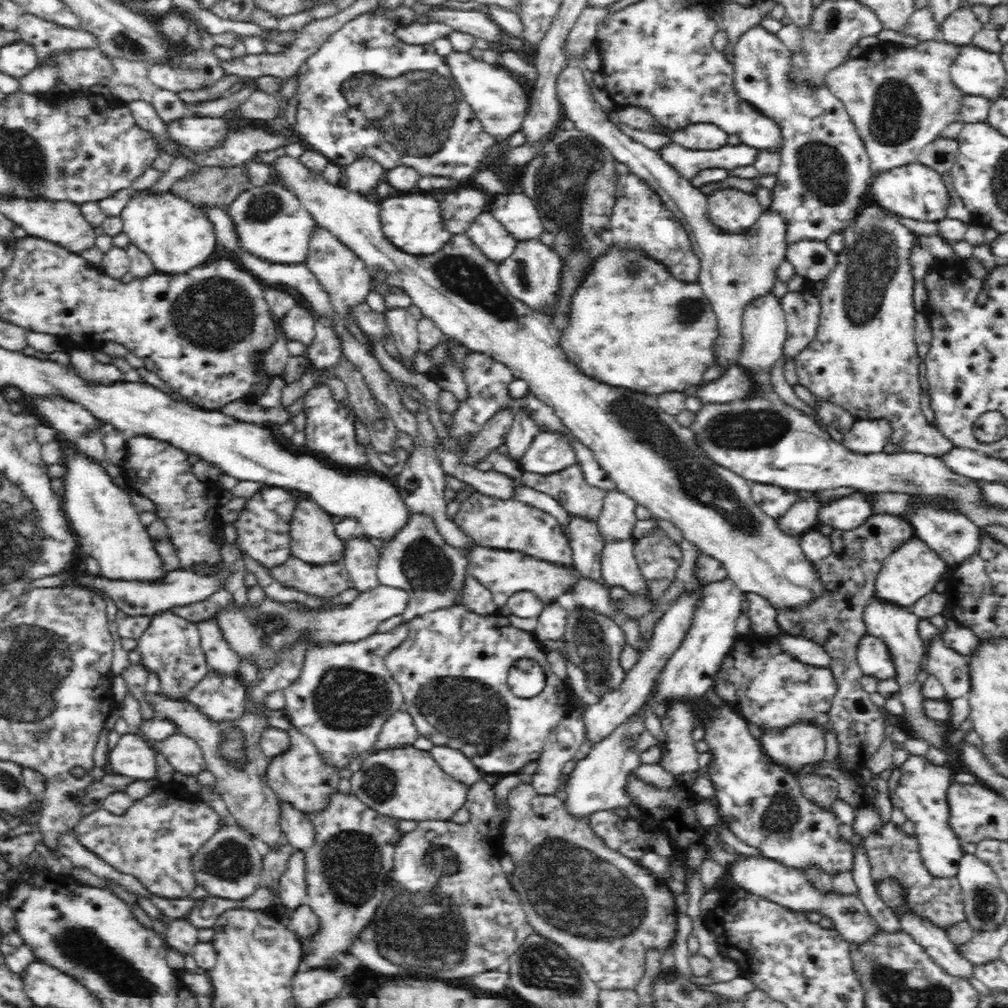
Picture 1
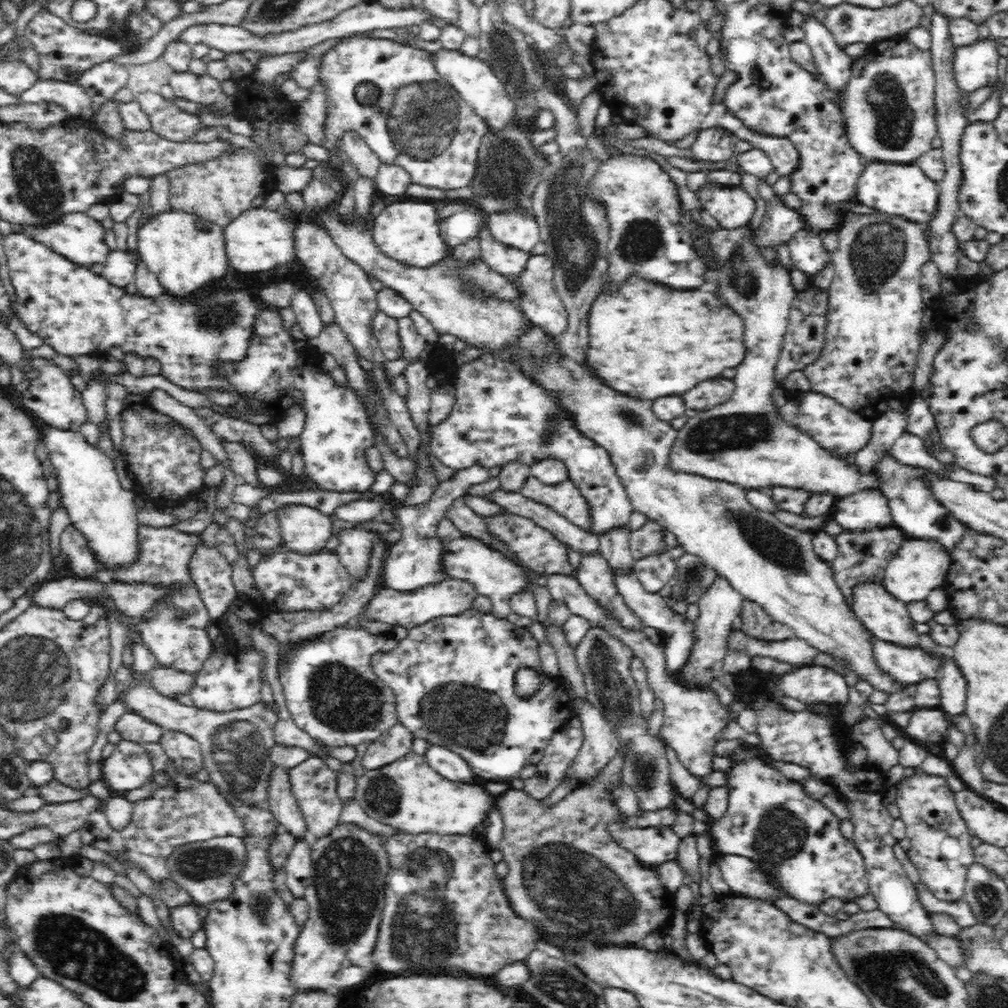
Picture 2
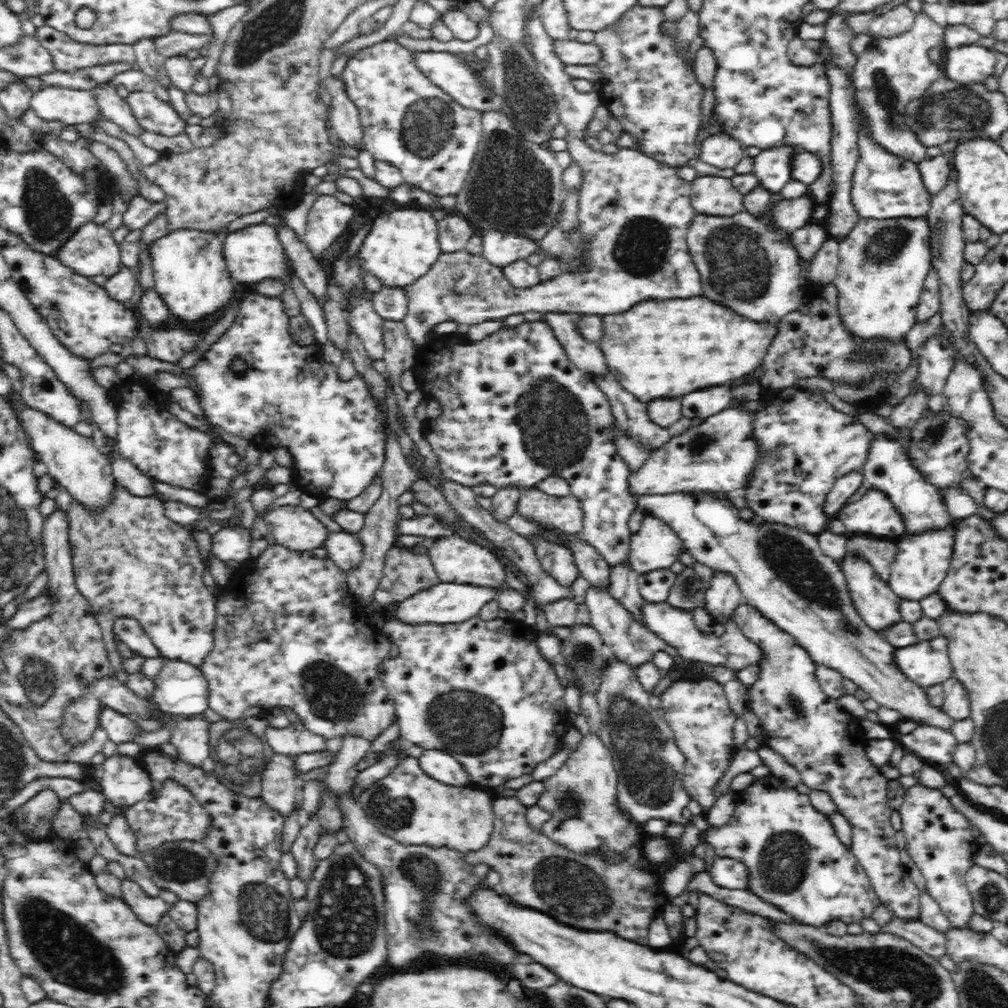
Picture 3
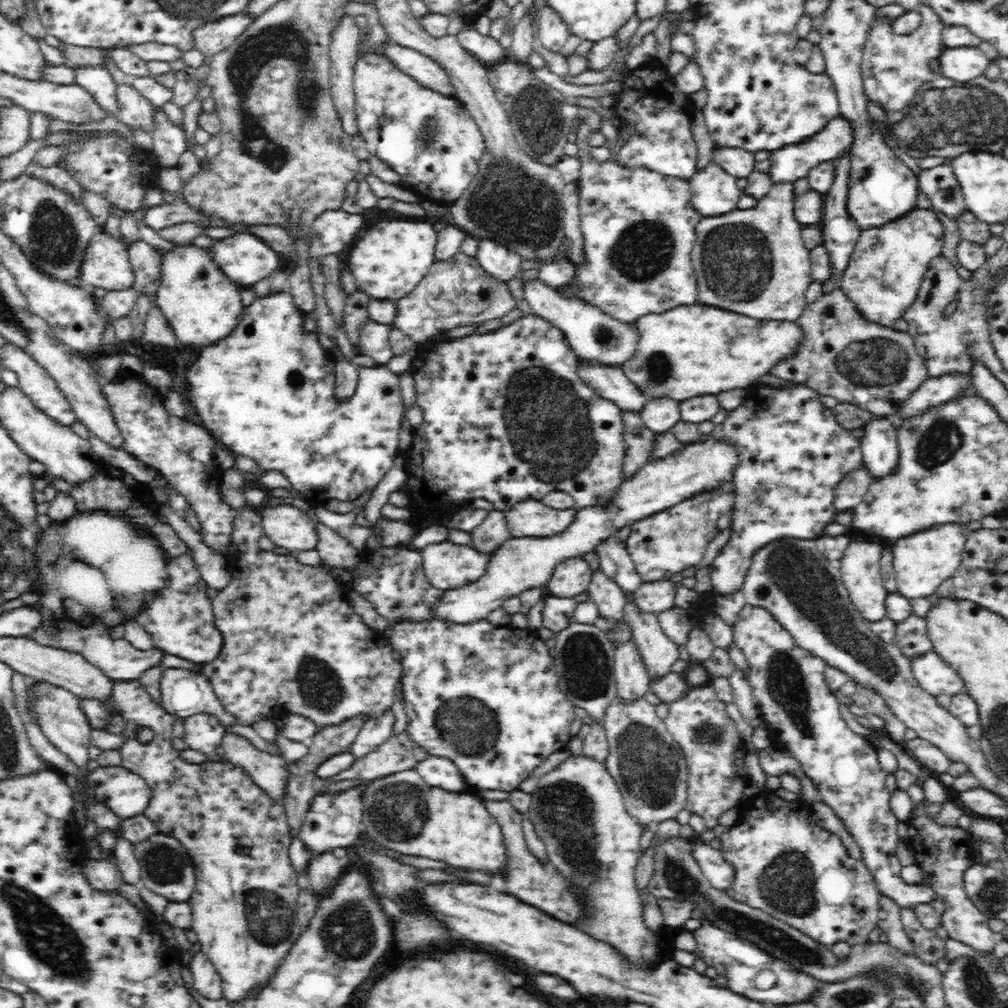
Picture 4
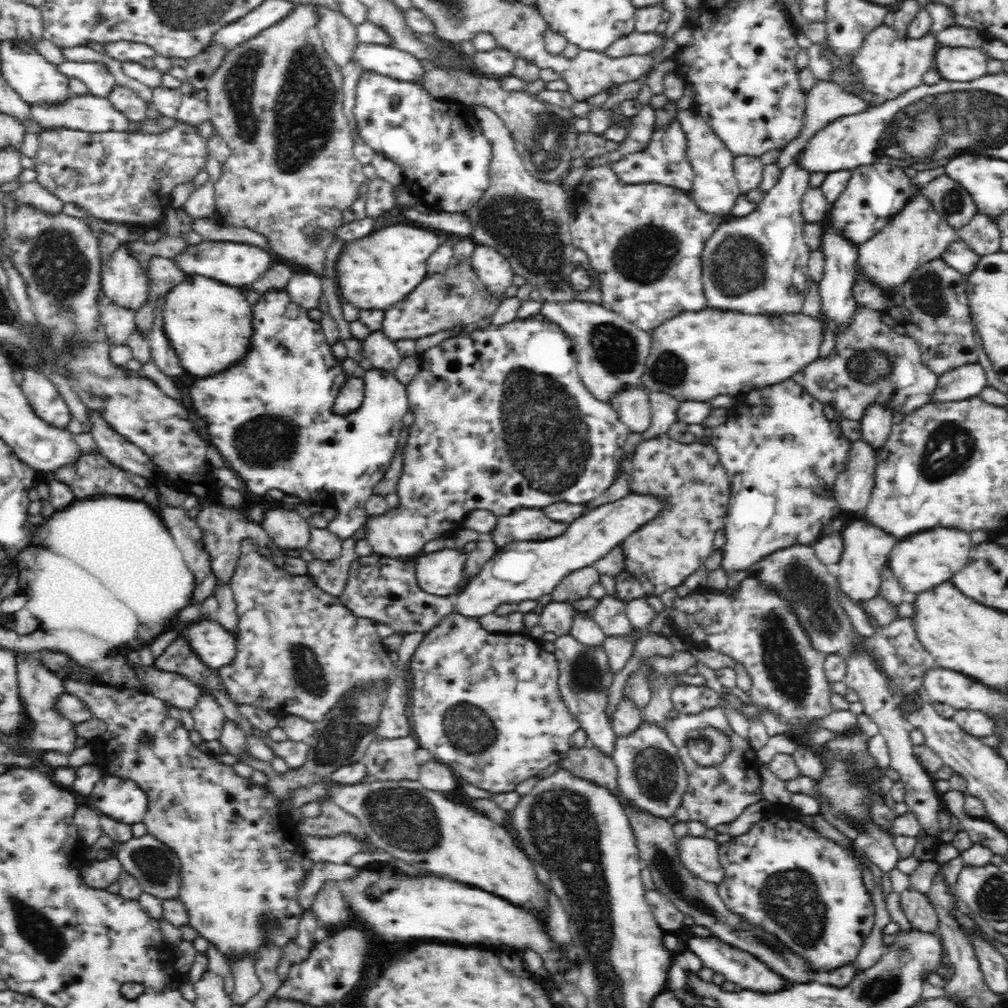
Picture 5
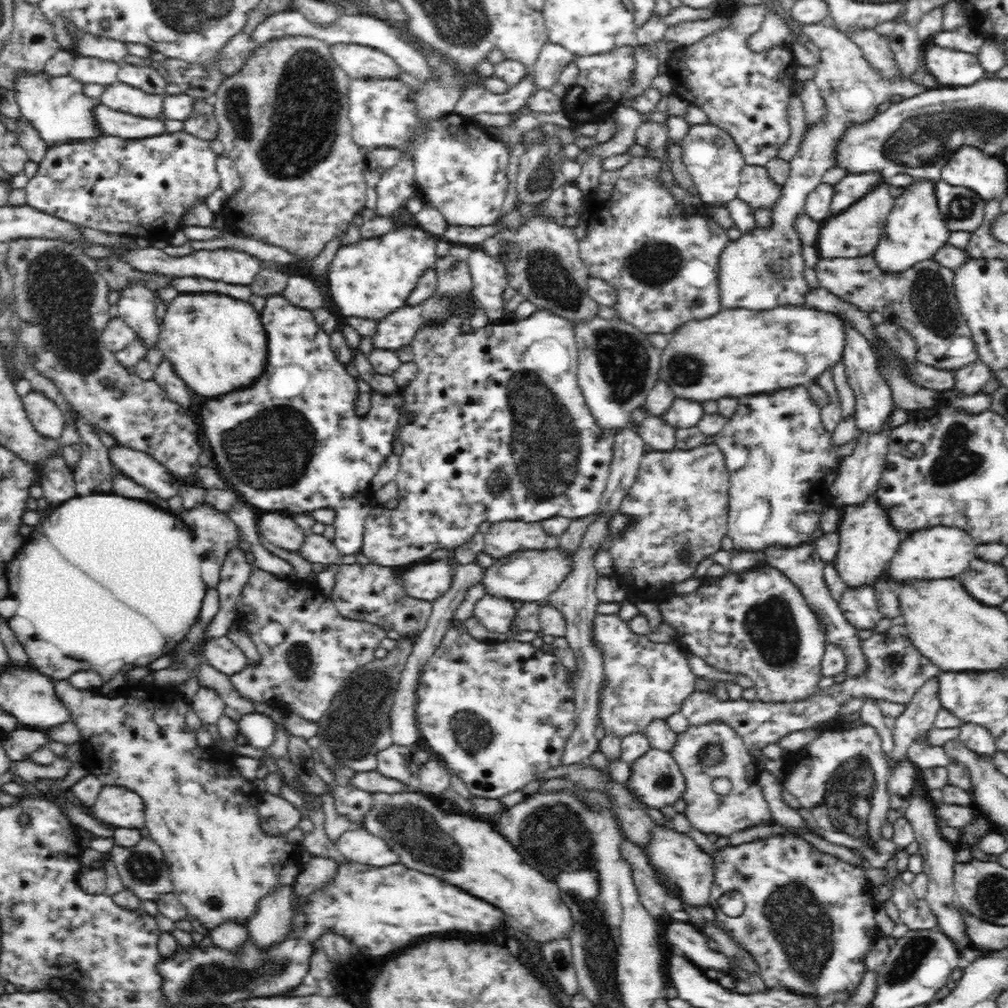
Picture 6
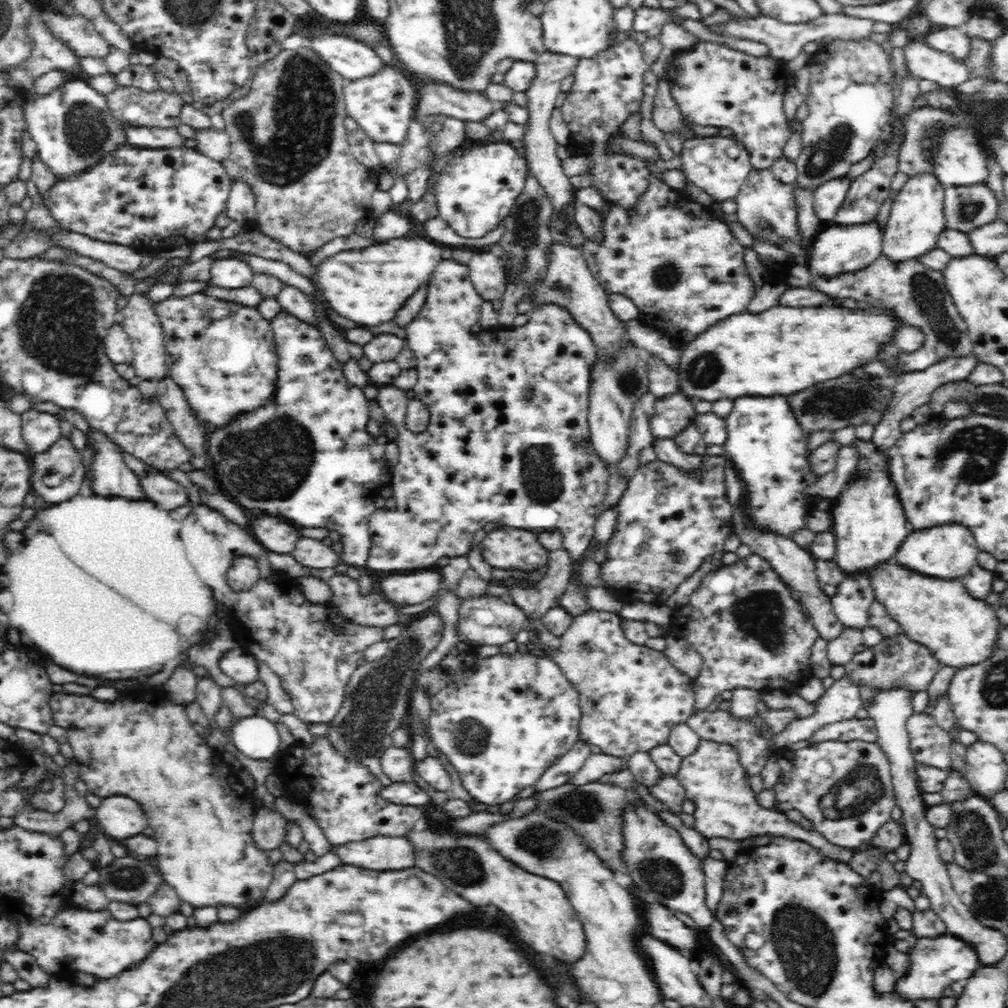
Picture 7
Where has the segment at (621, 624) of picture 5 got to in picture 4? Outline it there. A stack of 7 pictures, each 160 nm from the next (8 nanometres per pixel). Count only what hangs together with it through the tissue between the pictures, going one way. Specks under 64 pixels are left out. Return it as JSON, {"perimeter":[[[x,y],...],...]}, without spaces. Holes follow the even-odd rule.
{"perimeter":[[[594,570],[587,588],[588,598],[596,603],[602,617],[610,617],[621,622],[623,614],[623,589],[602,570]]]}

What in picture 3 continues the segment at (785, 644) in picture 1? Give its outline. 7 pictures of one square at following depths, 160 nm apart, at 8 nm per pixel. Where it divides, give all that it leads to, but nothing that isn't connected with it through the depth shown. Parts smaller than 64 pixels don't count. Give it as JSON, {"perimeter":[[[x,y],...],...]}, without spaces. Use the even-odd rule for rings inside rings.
{"perimeter":[[[644,599],[639,608],[641,608],[641,621],[652,632],[655,632],[658,638],[676,648],[683,660],[704,662],[712,666],[722,664],[736,672],[746,666],[752,666],[752,664],[758,665],[764,660],[764,649],[748,638],[731,618],[724,622],[715,622],[715,624],[721,623],[725,627],[724,634],[718,636],[713,631],[700,631],[691,613],[670,606],[667,601],[656,602]]]}

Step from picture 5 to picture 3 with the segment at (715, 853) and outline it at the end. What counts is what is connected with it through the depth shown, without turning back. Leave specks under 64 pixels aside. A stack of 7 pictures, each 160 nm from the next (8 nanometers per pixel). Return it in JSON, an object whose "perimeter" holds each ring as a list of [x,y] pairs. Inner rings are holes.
{"perimeter":[[[716,855],[709,874],[714,884],[722,888],[748,890],[748,867],[740,860]]]}

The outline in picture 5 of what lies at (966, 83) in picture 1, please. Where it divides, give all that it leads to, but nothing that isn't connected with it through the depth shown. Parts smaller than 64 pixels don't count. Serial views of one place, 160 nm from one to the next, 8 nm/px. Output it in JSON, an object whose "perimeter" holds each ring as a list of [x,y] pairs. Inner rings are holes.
{"perimeter":[[[939,46],[934,69],[942,79],[968,82],[988,73],[988,58],[981,47]]]}

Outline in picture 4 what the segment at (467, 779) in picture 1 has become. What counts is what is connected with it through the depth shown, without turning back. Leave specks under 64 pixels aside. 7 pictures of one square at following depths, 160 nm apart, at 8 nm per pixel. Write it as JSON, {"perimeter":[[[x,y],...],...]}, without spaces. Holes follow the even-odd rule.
{"perimeter":[[[428,755],[425,760],[417,762],[418,775],[429,785],[443,790],[464,790],[464,776],[448,757]]]}

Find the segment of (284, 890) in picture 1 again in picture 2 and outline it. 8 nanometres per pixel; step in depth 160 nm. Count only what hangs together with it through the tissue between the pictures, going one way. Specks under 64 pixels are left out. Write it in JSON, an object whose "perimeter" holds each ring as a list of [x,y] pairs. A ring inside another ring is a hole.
{"perimeter":[[[297,840],[289,848],[289,855],[285,860],[283,873],[285,874],[286,886],[295,899],[303,898],[307,881],[312,872],[310,851],[309,840]]]}

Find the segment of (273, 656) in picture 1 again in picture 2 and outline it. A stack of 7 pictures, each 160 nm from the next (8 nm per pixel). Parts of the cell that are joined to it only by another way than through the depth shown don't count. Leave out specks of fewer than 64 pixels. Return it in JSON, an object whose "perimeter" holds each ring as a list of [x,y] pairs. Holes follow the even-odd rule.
{"perimeter":[[[451,578],[442,583],[410,592],[398,592],[390,587],[380,585],[363,606],[362,612],[359,614],[361,617],[356,617],[350,623],[352,627],[356,627],[358,630],[363,630],[359,620],[363,620],[363,622],[366,622],[366,620],[367,622],[382,622],[393,626],[399,625],[408,629],[435,616],[455,615],[470,609],[471,602],[478,595],[476,587],[470,582]]]}

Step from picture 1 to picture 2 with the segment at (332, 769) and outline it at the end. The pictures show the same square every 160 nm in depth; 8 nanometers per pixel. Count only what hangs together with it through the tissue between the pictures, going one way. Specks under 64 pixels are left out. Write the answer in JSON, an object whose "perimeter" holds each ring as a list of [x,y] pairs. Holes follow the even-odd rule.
{"perimeter":[[[310,754],[307,759],[299,762],[298,765],[288,769],[288,779],[290,779],[290,791],[296,800],[301,814],[305,818],[308,829],[312,833],[312,838],[322,838],[340,820],[344,806],[343,799],[339,793],[339,774],[334,772],[321,755]]]}

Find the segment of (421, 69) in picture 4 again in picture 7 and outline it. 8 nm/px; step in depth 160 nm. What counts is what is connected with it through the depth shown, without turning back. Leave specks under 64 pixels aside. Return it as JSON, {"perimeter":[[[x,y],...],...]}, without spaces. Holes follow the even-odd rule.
{"perimeter":[[[316,36],[308,44],[340,73],[346,82],[374,76],[384,70],[384,60],[374,47],[344,36]]]}

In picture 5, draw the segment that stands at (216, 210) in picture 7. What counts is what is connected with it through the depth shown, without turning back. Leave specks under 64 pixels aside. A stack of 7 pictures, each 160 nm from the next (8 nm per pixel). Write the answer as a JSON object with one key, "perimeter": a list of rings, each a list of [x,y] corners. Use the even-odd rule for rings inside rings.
{"perimeter":[[[177,120],[166,132],[150,134],[118,131],[86,132],[66,127],[46,129],[40,135],[40,146],[35,157],[36,181],[62,199],[62,202],[74,202],[90,211],[90,216],[131,224],[137,227],[151,228],[164,220],[165,211],[170,207],[170,197],[176,184],[192,182],[196,174],[204,168],[208,150],[204,137],[198,134],[196,127]]]}

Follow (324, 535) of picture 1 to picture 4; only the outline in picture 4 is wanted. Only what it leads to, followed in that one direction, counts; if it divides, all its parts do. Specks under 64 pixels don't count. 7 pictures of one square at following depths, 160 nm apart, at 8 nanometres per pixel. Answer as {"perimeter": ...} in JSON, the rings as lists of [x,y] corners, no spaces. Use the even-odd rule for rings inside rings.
{"perimeter":[[[293,502],[270,508],[270,510],[264,510],[260,514],[263,534],[268,536],[275,546],[282,546],[282,548],[293,552],[316,549],[318,544],[316,520],[308,516],[305,510],[298,510],[294,506],[297,505]]]}

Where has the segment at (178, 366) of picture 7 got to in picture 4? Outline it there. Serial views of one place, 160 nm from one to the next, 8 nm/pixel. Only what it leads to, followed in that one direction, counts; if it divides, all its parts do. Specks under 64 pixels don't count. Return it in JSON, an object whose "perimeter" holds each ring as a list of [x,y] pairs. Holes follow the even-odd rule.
{"perimeter":[[[186,242],[176,244],[172,250],[160,255],[161,275],[154,302],[174,328],[180,345],[200,351],[202,347],[228,336],[238,324],[238,316],[242,314],[244,306],[241,292],[236,288],[237,283],[218,267],[210,247],[200,248]]]}

